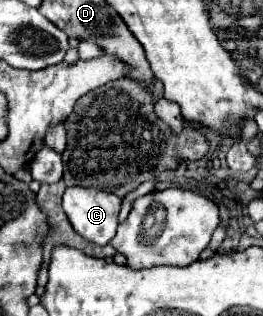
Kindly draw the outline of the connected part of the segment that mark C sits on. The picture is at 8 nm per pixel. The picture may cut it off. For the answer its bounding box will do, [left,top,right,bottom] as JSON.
[63,187,121,245]

